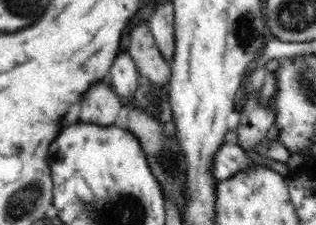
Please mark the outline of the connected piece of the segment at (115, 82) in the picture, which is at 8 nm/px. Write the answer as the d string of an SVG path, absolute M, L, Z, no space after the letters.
M128 50L119 51L108 72L111 77L111 86L117 92L121 103L133 102L140 75Z

